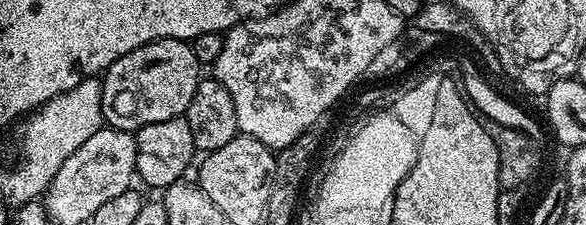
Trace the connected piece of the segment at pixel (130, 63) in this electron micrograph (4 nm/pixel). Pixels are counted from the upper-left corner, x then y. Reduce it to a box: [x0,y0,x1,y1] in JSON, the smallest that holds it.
[102,38,202,132]

